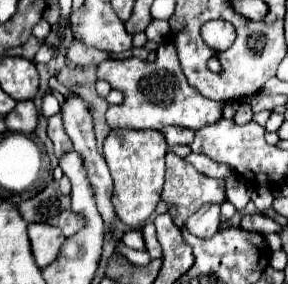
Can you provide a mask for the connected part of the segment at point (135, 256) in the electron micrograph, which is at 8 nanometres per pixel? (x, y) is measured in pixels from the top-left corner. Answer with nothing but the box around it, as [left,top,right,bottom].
[120,241,152,267]

